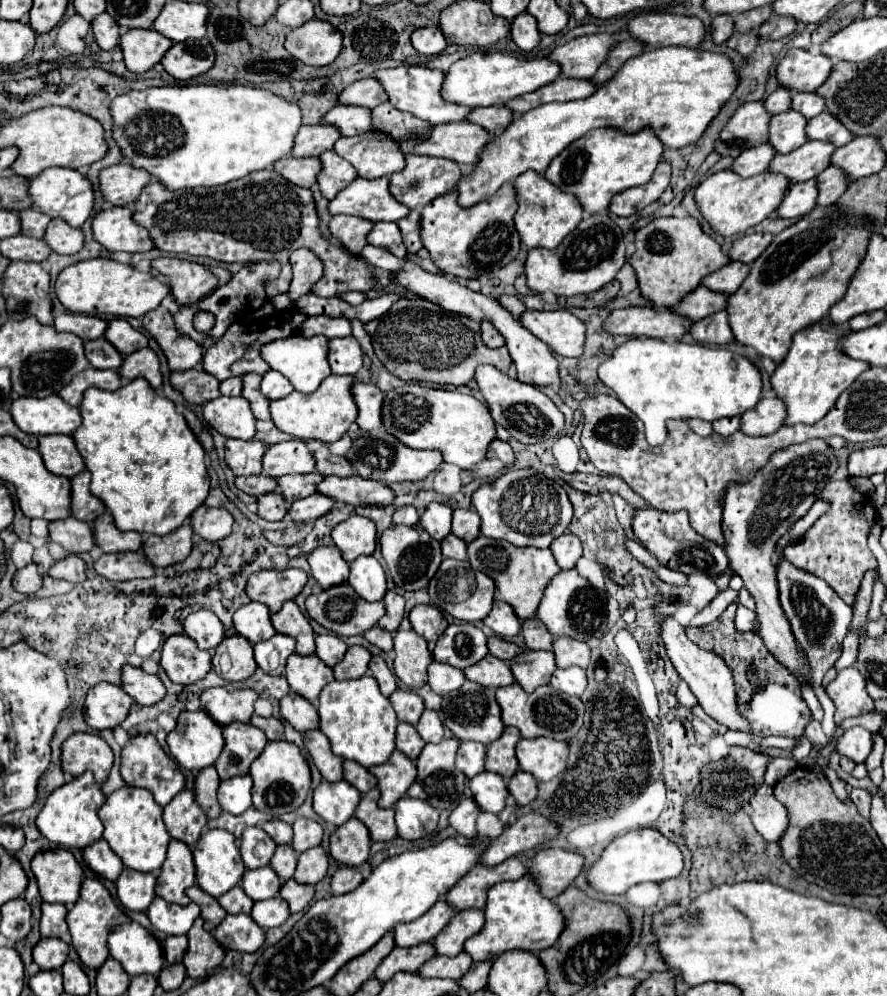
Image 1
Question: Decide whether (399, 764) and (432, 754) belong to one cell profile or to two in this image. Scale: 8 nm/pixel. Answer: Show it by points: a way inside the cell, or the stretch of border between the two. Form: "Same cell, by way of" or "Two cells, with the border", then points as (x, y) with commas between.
Two cells, with the border (407, 795), (408, 789), (411, 787), (411, 784), (415, 782), (417, 777), (417, 769), (415, 762)

